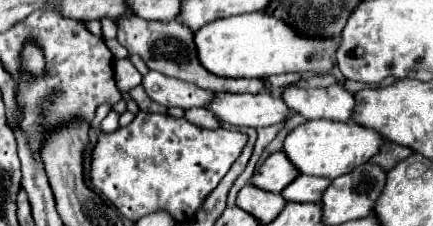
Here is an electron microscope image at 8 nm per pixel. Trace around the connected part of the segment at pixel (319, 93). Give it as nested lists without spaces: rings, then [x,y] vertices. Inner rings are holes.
[[[334,83],[328,89],[286,87],[282,99],[304,119],[350,121],[354,113],[354,93],[346,91],[346,87],[340,83]]]

